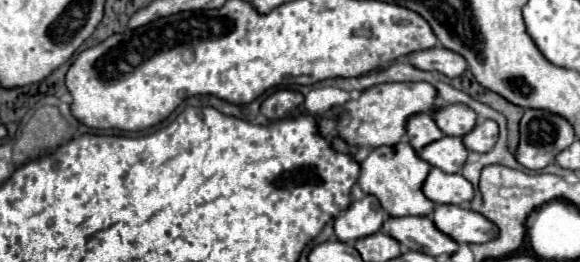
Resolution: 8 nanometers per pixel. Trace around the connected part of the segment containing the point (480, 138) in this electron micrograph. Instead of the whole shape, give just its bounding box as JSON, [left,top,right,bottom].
[462,119,498,153]

